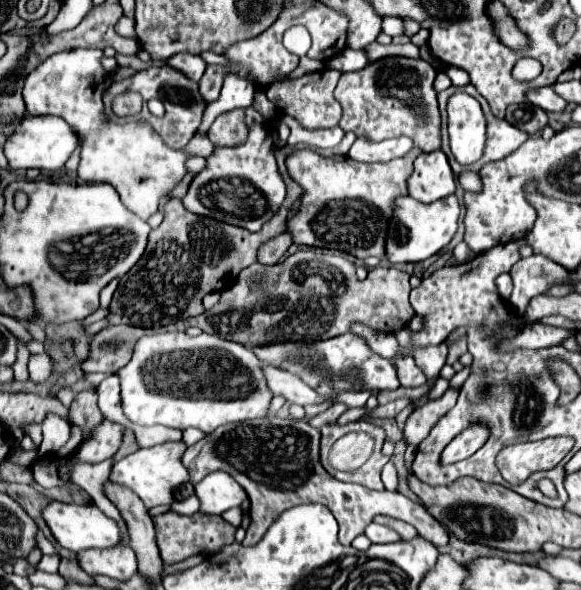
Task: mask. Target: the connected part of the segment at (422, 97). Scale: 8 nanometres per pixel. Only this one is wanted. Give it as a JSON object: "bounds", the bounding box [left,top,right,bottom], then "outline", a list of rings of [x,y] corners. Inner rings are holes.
{"bounds":[335,56,441,152],"outline":[[[387,56],[367,64],[363,70],[345,72],[335,88],[335,98],[343,106],[339,126],[357,136],[371,140],[385,140],[395,136],[409,136],[423,152],[441,148],[441,116],[437,108],[437,92],[433,80],[437,70],[421,58]]]}

